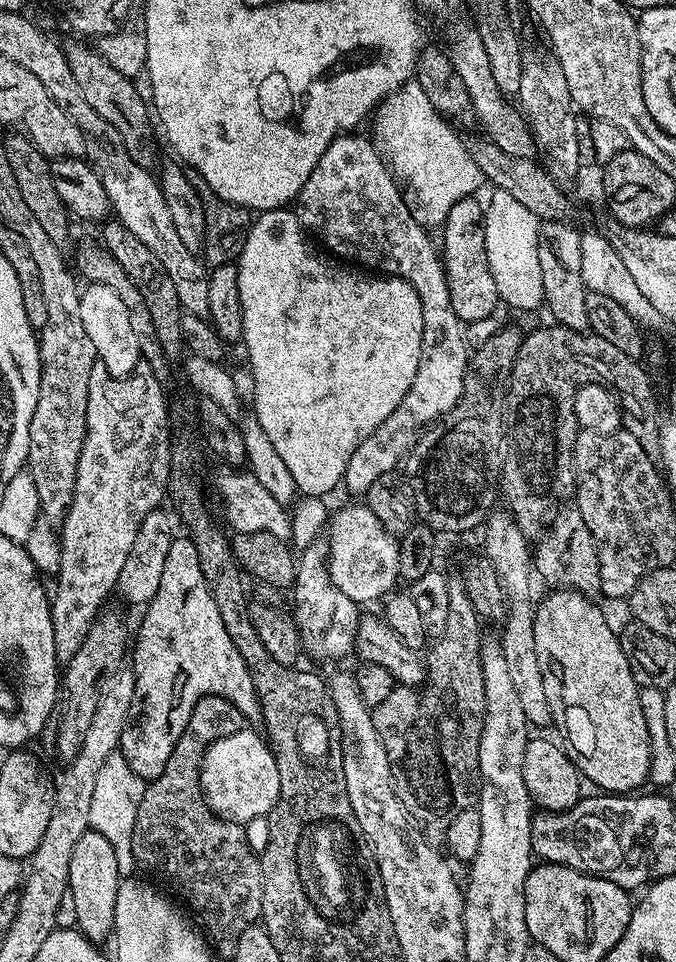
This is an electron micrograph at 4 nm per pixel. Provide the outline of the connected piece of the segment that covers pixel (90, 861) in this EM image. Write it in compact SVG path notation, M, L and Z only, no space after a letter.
M89 830L82 834L70 858L67 895L70 897L70 908L72 904L72 912L76 915L75 927L97 946L103 945L103 940L113 935L114 906L118 902L121 879L114 846L110 846L107 838L102 838L102 834L97 832Z

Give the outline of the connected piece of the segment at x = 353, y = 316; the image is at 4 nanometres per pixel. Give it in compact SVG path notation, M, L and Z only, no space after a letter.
M287 207L261 212L251 221L244 249L240 251L240 259L235 261L235 265L238 270L238 298L242 302L242 345L248 351L248 364L252 367L251 411L258 422L262 422L262 430L266 430L270 442L274 442L278 455L282 462L286 462L290 474L294 474L297 493L327 497L327 492L341 487L346 466L350 466L350 454L354 454L354 450L358 450L358 446L362 446L362 442L366 442L366 438L370 438L370 434L374 434L374 430L378 430L378 426L382 426L382 422L386 422L386 418L390 418L390 414L398 410L398 402L402 402L402 398L406 398L406 394L414 386L414 374L418 374L418 362L426 339L425 301L421 292L401 276L373 274L321 250L310 239L309 233L304 231L295 211Z

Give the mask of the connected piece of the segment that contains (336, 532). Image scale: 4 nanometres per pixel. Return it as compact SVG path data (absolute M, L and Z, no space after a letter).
M367 503L348 504L338 512L333 511L326 525L326 547L328 549L328 573L357 606L365 606L371 600L379 601L387 597L397 587L399 581L399 543L397 537L374 518L374 510L370 510Z

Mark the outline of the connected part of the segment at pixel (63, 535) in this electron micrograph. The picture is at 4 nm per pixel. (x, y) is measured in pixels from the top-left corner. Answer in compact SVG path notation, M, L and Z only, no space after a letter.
M140 361L134 371L120 379L107 381L104 392L106 404L99 408L99 391L88 393L88 432L84 435L82 454L78 458L74 498L58 528L61 550L61 566L54 575L56 593L50 596L54 628L54 648L57 662L67 666L70 658L78 654L90 626L96 621L104 605L104 599L113 595L118 574L130 558L134 538L138 538L138 526L146 514L157 511L166 500L168 481L172 475L172 438L170 431L170 403L164 397L163 383L152 367Z

